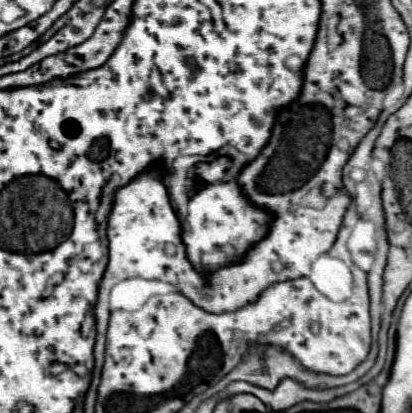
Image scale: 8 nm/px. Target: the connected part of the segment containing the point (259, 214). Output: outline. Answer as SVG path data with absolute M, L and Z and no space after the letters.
M216 157L210 163L198 165L198 169L194 173L196 173L198 179L206 181L206 185L188 203L186 223L192 231L192 235L200 239L200 249L204 253L210 253L210 251L214 251L222 245L232 245L236 249L236 259L234 261L240 261L242 255L250 249L250 245L254 245L256 241L260 241L266 235L270 215L264 209L254 207L242 195L236 181L230 181L230 183L224 183L224 185L218 183L224 177L224 171L228 169L228 163L230 163L228 157Z

